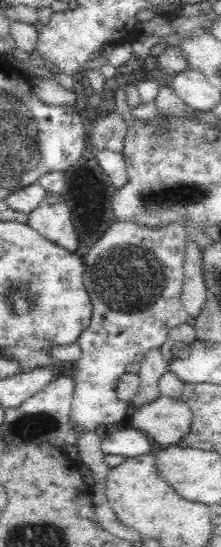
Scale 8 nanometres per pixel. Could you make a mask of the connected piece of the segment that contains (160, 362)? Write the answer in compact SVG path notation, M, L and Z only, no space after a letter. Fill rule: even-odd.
M151 347L149 351L145 351L143 359L138 364L139 389L131 399L130 405L132 407L139 407L139 405L155 399L160 393L159 377L168 371L168 363L161 354L161 347Z

